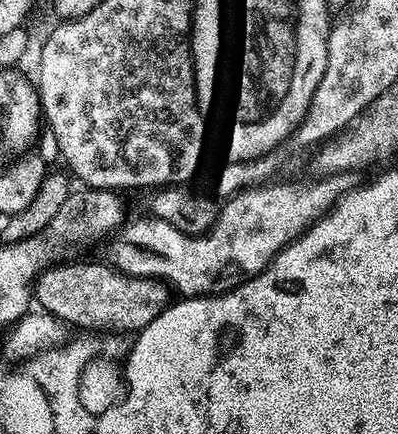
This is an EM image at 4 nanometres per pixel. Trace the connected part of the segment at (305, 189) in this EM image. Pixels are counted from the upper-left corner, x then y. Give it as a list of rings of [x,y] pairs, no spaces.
[[[333,172],[318,177],[282,183],[274,181],[240,190],[227,198],[226,203],[224,201],[221,204],[212,228],[202,235],[184,234],[153,215],[134,222],[132,219],[125,220],[115,234],[116,242],[112,245],[112,253],[116,256],[115,268],[131,277],[158,278],[184,297],[215,296],[217,293],[228,292],[241,282],[249,280],[249,277],[264,272],[265,267],[272,263],[273,258],[279,256],[281,250],[296,241],[314,222],[320,221],[356,183],[351,172]]]

